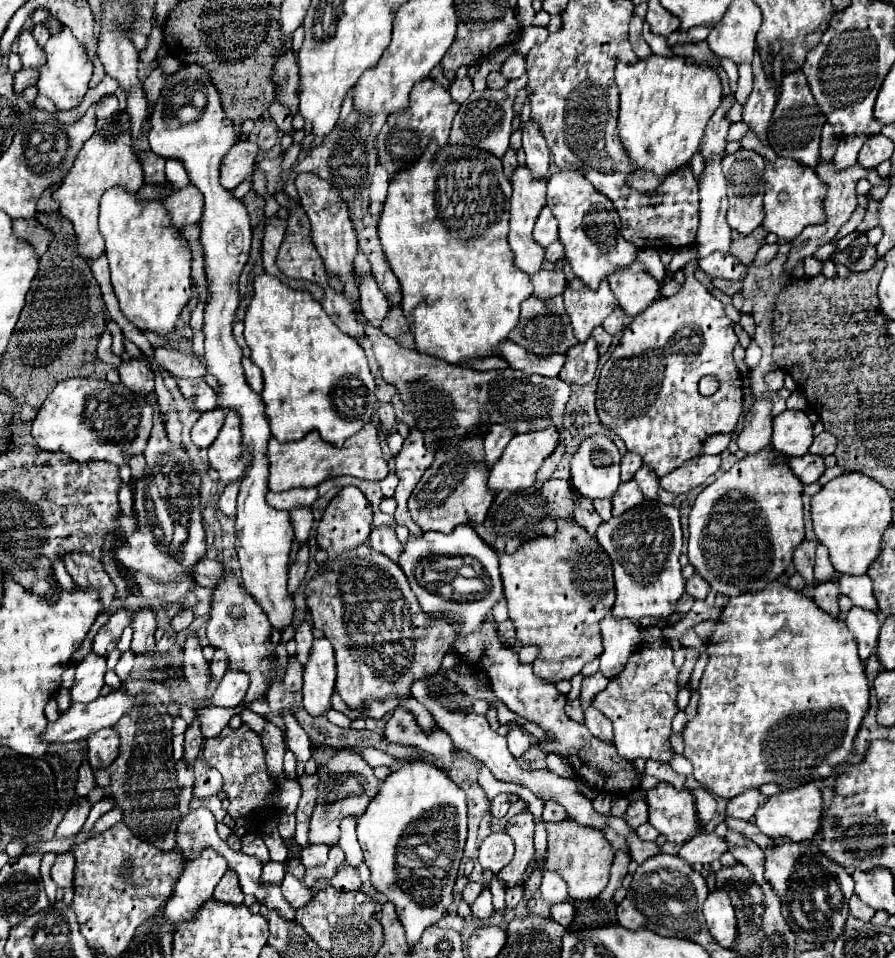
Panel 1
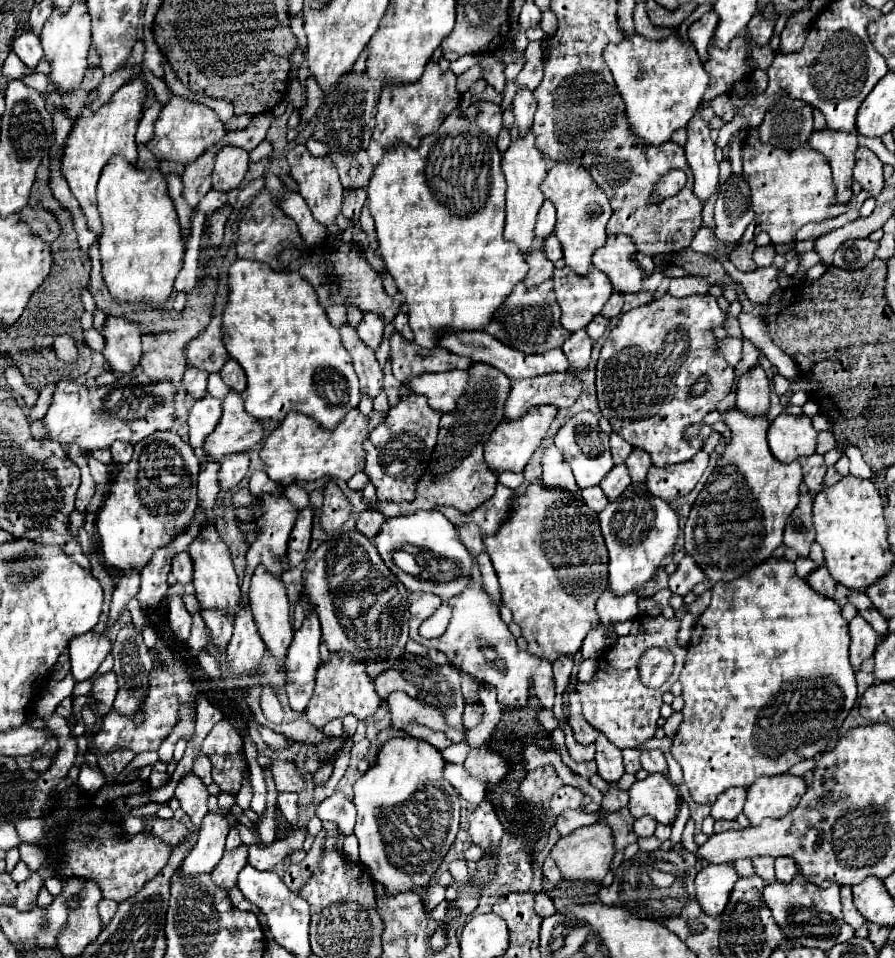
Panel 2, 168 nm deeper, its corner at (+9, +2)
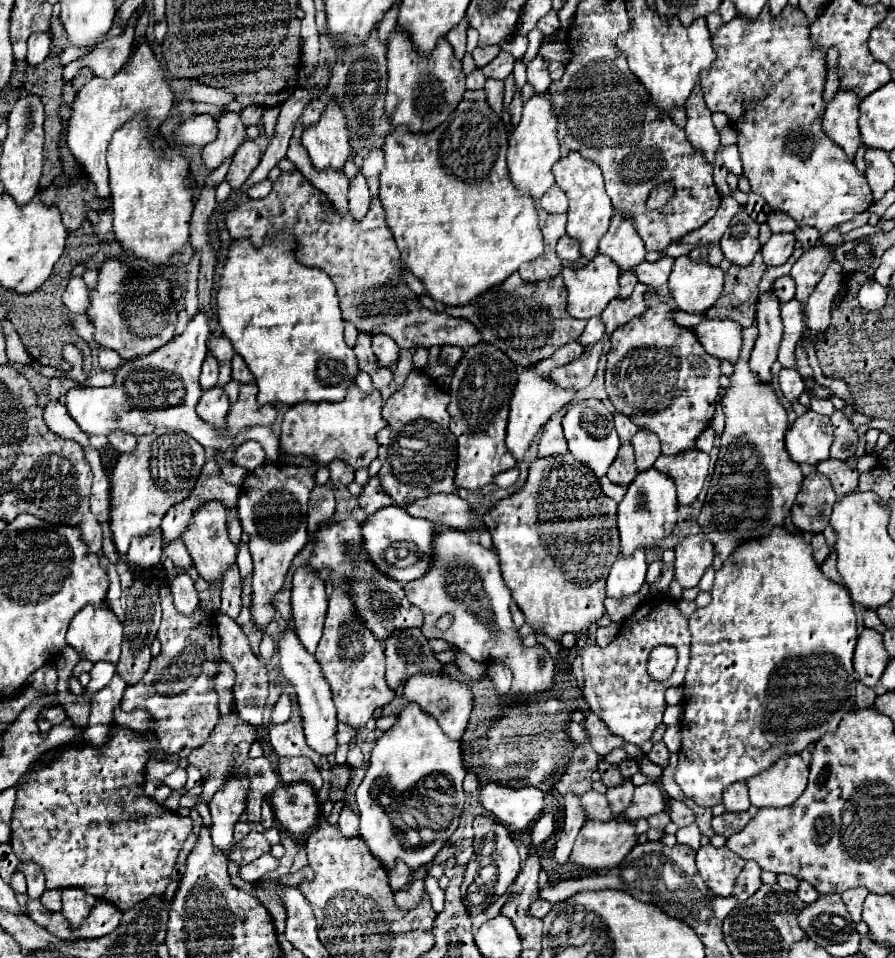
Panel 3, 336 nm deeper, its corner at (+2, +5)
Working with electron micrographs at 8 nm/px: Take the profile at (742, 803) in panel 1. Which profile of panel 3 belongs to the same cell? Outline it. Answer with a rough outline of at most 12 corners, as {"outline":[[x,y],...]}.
{"outline":[[732,783],[724,791],[728,813],[748,811],[748,787]]}

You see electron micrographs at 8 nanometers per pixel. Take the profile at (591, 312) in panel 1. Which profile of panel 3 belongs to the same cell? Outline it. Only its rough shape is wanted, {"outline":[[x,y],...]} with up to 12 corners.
{"outline":[[616,263],[564,267],[568,315],[598,317],[618,295]]}

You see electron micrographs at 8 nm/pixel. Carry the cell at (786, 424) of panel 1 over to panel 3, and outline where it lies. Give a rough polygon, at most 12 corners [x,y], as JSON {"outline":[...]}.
{"outline":[[808,411],[788,427],[792,461],[828,459],[830,417]]}

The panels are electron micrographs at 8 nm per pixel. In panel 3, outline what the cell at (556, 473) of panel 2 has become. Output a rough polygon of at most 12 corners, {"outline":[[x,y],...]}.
{"outline":[[564,409],[552,415],[540,437],[540,457],[564,457],[568,443],[560,421]]}

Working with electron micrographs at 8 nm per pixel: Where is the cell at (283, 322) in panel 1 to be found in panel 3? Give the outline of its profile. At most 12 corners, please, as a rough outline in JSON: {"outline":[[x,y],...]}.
{"outline":[[292,233],[234,241],[216,297],[260,405],[340,403],[360,369]]}

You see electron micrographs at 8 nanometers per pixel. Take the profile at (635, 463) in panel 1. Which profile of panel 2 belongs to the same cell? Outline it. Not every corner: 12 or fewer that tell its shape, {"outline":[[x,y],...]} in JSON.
{"outline":[[611,434],[613,460],[625,462],[633,446],[619,434]]}

